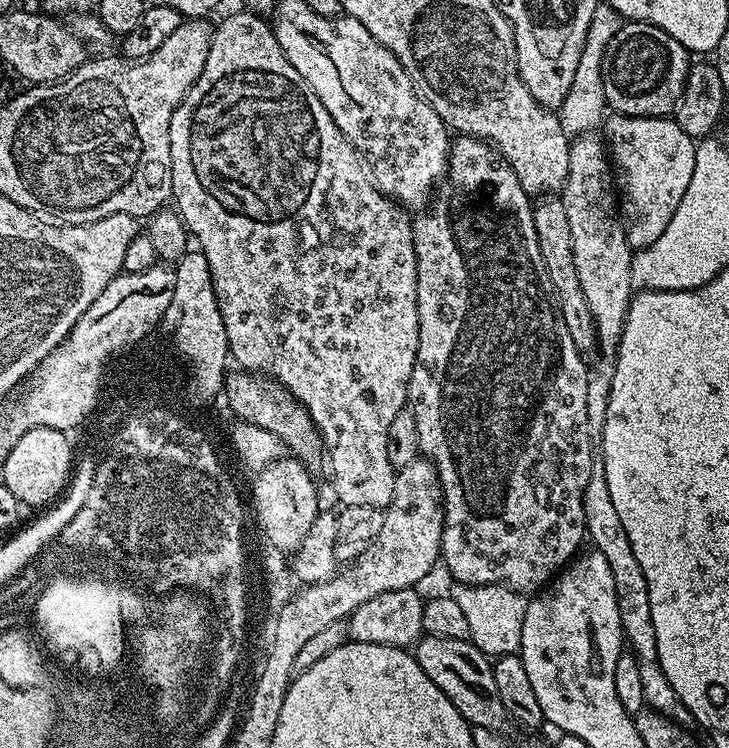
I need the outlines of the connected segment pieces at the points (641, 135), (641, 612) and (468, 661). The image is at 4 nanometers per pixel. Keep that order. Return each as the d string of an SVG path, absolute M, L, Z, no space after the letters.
M609 115L603 121L602 136L618 181L618 211L624 225L626 242L634 250L650 246L658 242L662 234L666 234L666 226L670 226L670 218L674 218L674 210L678 210L678 202L682 202L682 194L686 194L686 186L690 186L690 178L694 178L697 141L688 136L686 130L679 128L675 119L659 116Z
M600 458L593 459L590 482L586 486L584 526L590 544L592 540L591 547L601 552L606 562L610 562L610 572L614 574L614 590L618 598L618 616L622 618L627 647L640 660L655 660L654 618L650 618L650 590L646 586L646 574L642 574L642 566L638 566L638 558L634 558L634 546L630 546L630 538L626 538L626 526L622 526L622 518L618 518L618 510L614 510L610 486L606 486L606 466Z
M423 635L414 645L414 655L418 666L454 702L458 714L467 720L473 728L489 728L492 732L500 732L503 724L509 723L508 712L502 706L502 698L498 698L498 686L494 686L492 673L493 661L485 656L472 641L455 640L454 638L438 638Z

